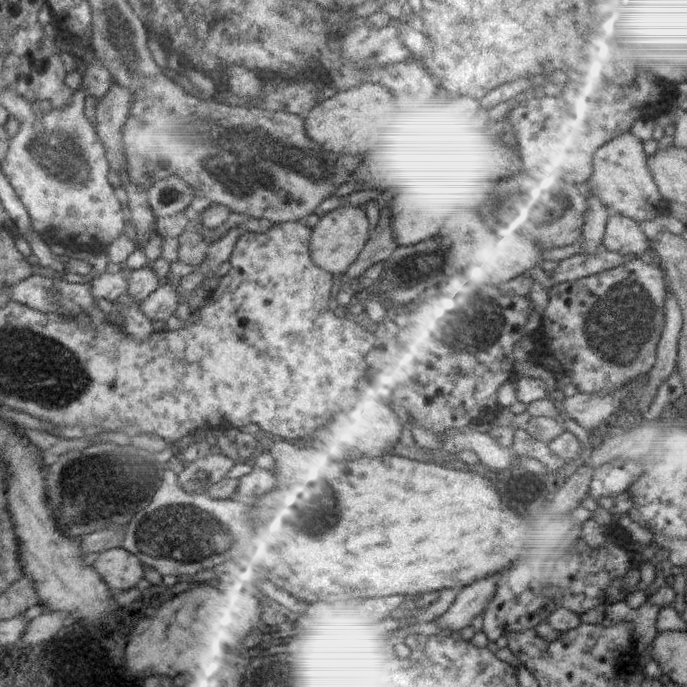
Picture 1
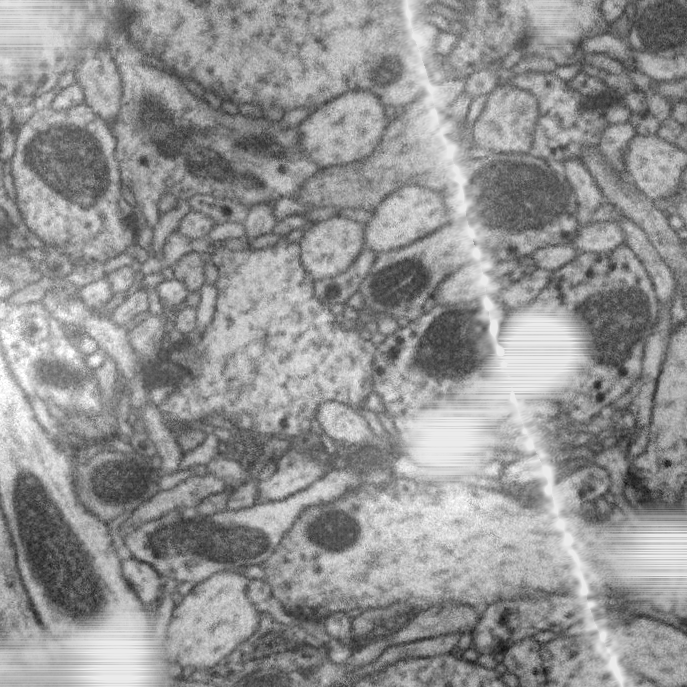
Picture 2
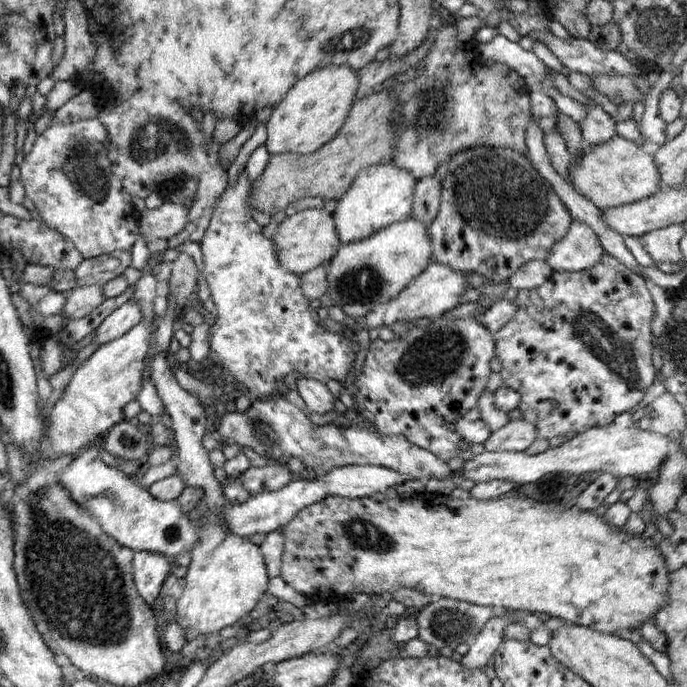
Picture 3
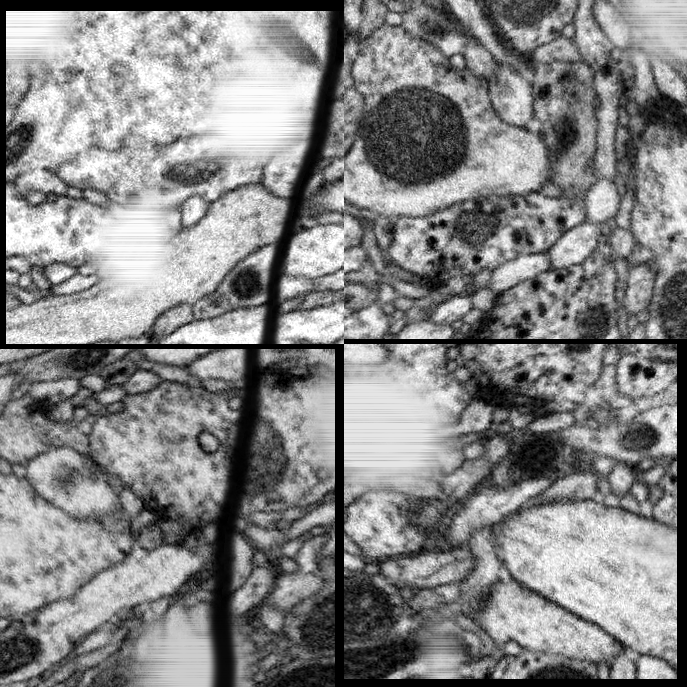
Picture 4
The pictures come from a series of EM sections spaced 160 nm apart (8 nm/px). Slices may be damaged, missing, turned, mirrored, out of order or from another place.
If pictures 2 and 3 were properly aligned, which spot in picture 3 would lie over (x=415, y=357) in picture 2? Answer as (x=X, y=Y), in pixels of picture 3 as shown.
(x=404, y=366)

